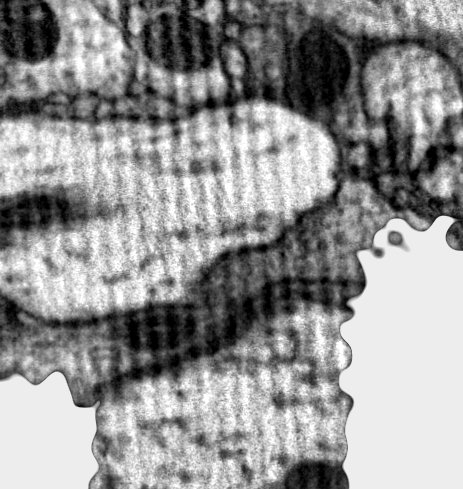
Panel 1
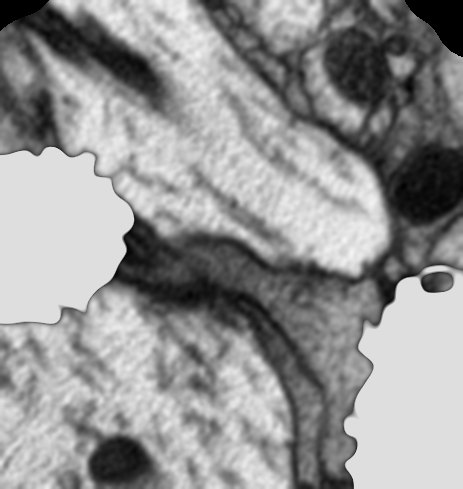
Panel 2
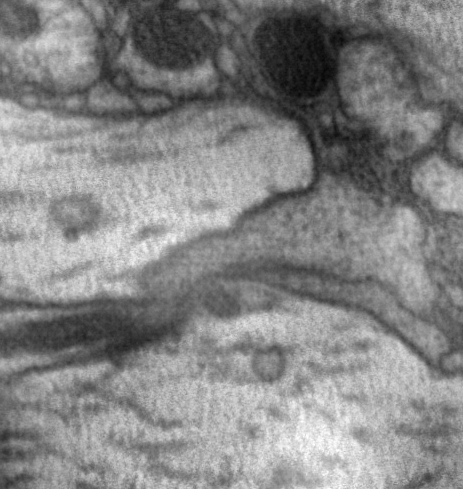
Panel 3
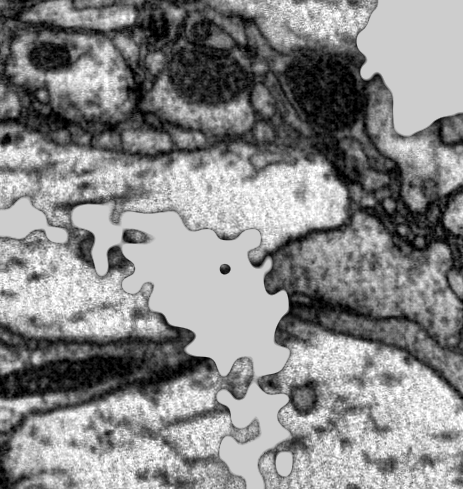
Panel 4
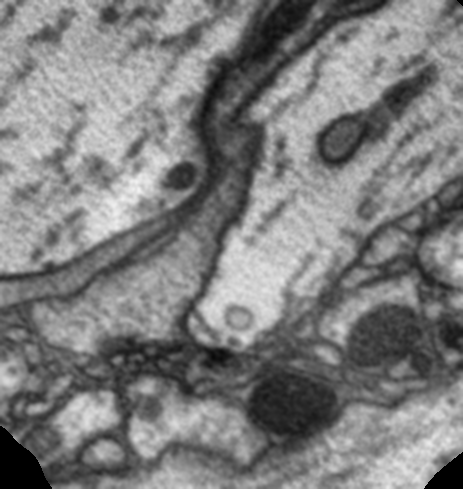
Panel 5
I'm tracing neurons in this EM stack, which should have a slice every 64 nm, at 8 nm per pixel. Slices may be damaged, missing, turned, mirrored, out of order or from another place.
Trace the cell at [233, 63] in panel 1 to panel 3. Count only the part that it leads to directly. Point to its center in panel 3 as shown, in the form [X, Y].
[228, 61]

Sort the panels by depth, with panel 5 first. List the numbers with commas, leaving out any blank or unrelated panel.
5, 4, 3, 2, 1

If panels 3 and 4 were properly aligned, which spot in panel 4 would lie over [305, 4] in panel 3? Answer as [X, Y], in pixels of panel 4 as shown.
[337, 39]

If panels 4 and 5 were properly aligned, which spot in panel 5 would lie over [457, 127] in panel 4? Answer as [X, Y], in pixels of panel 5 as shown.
[170, 470]

